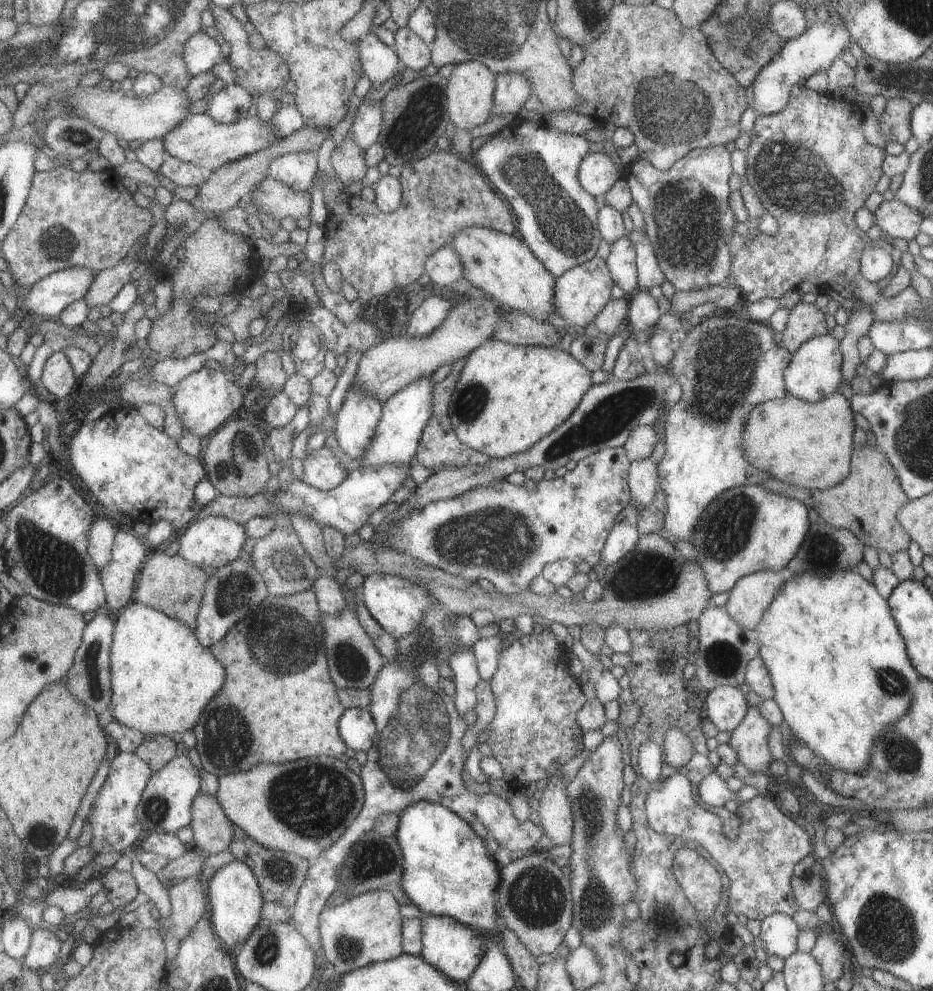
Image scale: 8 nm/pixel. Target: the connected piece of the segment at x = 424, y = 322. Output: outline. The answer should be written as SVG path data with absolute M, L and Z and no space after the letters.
M441 296L429 297L422 303L410 319L408 335L411 338L425 338L429 334L435 334L439 326L443 326L451 314L451 302L441 298Z

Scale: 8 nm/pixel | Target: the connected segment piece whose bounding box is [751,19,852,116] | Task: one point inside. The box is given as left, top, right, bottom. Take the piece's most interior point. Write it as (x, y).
(814, 50)

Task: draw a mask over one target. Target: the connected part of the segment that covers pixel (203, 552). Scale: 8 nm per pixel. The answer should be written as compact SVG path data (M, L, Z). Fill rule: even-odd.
M207 516L203 520L197 520L177 537L180 541L179 554L187 561L199 567L211 566L215 569L232 564L242 557L249 538L245 525L225 516Z

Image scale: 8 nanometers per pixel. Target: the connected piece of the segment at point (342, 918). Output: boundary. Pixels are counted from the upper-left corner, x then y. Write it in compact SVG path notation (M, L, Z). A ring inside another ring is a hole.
M371 890L349 898L342 904L325 906L320 915L320 932L326 959L334 966L337 975L347 974L368 965L389 961L405 953L403 950L403 922L401 904L391 890Z

